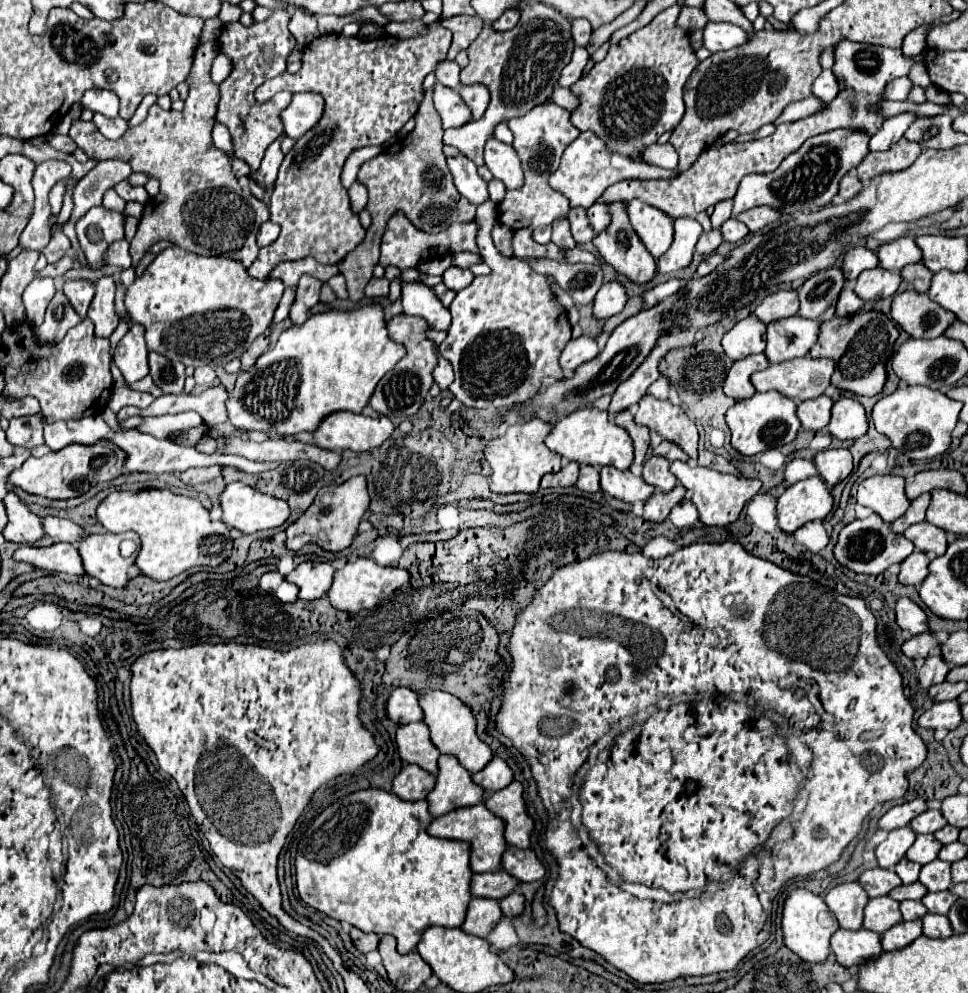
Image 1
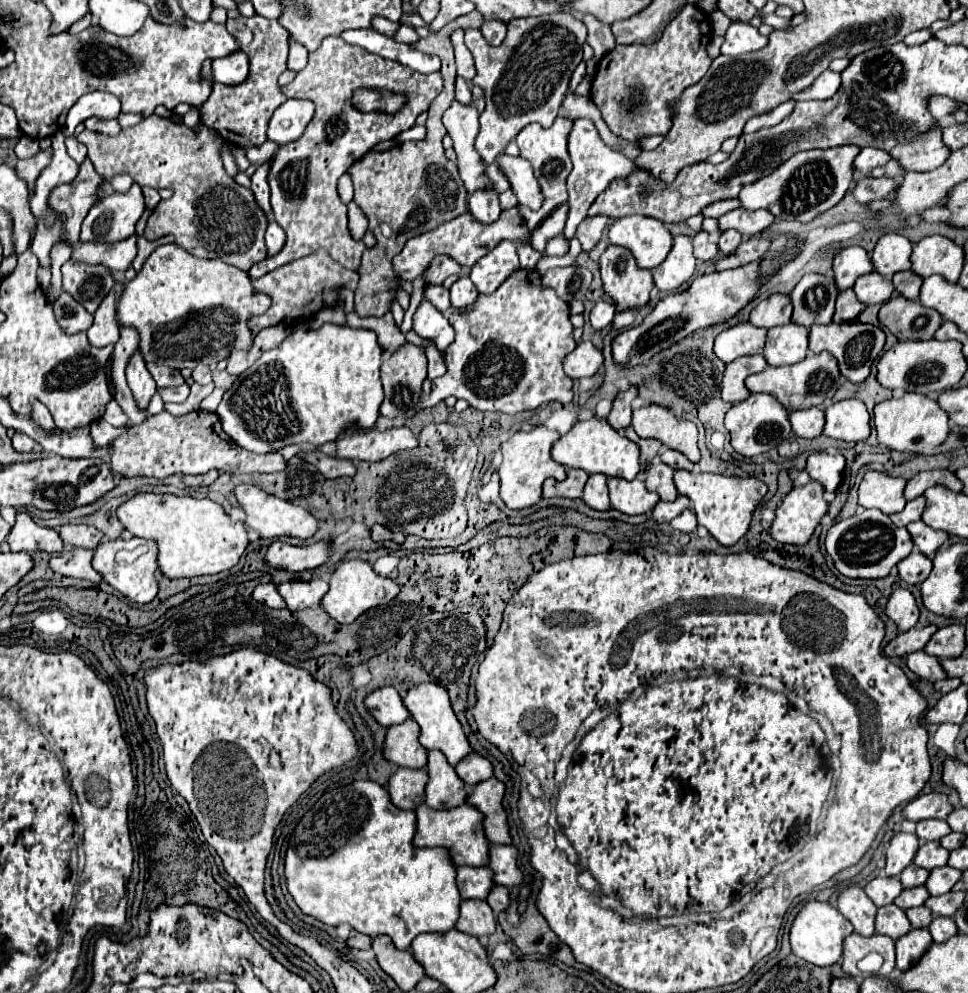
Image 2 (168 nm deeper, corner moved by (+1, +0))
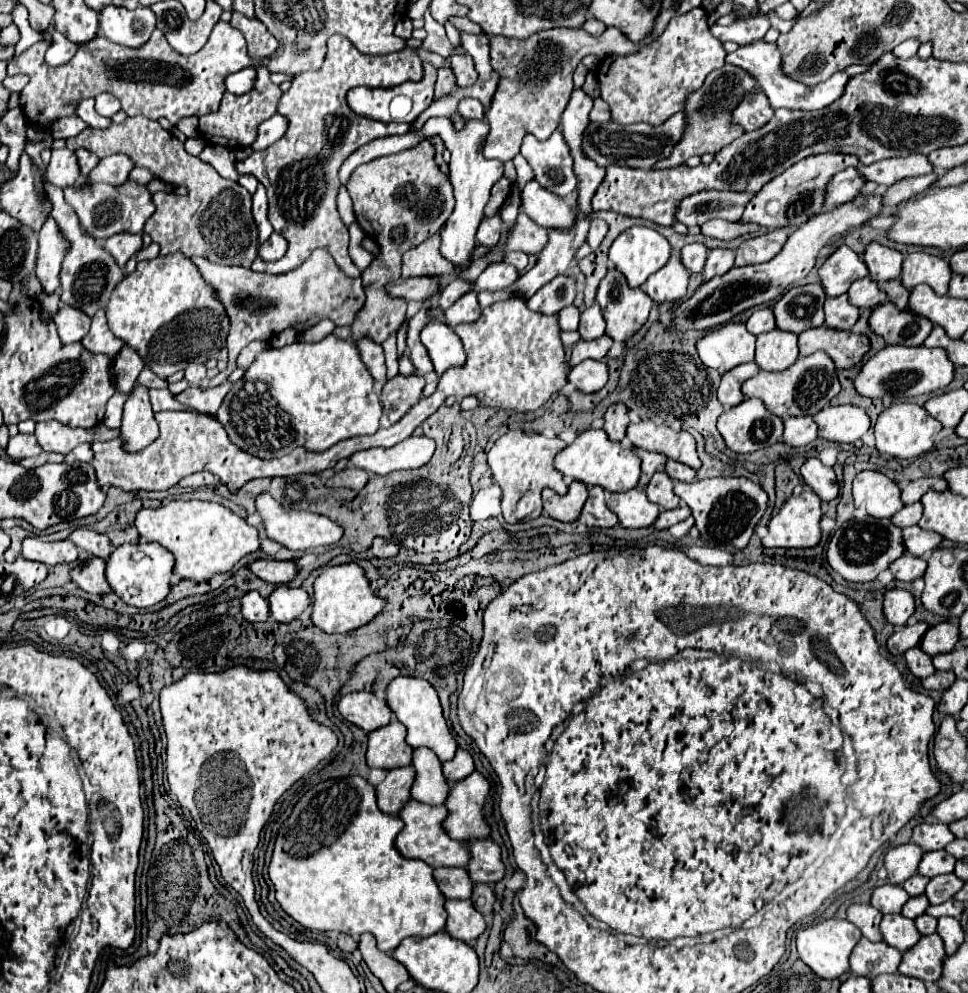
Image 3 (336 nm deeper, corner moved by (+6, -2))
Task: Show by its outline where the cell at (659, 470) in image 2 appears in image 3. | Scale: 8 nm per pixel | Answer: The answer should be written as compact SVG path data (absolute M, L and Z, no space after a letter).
M660 469L652 477L652 481L646 487L646 495L648 495L648 499L652 503L656 503L656 505L660 505L664 509L674 509L674 507L680 505L680 499L672 491L672 479L666 477L664 469Z

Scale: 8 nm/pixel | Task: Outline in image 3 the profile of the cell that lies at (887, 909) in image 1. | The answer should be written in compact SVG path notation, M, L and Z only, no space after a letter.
M884 915L882 923L880 923L884 941L892 947L896 947L898 951L908 951L912 949L918 941L920 941L920 933L914 925L912 919L906 919L902 915Z

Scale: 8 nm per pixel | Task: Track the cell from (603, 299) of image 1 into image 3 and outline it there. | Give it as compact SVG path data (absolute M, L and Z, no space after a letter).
M592 305L588 307L582 317L580 317L580 327L578 327L578 333L584 341L594 341L598 337L604 335L604 317L602 317L602 311L600 311L600 305Z

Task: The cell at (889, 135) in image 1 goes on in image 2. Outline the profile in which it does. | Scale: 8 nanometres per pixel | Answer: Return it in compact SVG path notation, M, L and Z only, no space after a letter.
M863 147L861 153L857 155L855 159L855 181L863 179L863 177L869 177L871 169L873 167L879 167L879 165L885 165L887 161L891 159L891 155L883 149L877 149L877 147Z

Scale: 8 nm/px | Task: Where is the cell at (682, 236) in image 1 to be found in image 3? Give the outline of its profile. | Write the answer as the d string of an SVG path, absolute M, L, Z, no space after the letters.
M672 255L668 265L662 267L658 273L650 275L642 289L654 303L680 301L688 291L688 277L690 273L682 265L680 257Z

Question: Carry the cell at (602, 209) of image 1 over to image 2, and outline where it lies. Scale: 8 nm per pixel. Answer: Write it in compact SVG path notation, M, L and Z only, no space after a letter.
M643 215L613 219L607 233L611 243L627 247L635 255L637 265L643 269L655 269L663 263L673 245L673 235L665 223Z

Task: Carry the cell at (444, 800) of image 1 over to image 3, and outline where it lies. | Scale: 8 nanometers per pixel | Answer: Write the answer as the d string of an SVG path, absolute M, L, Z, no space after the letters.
M418 747L414 749L412 765L416 769L416 779L410 789L412 799L426 805L442 805L450 787L442 775L442 765L436 753L426 747Z

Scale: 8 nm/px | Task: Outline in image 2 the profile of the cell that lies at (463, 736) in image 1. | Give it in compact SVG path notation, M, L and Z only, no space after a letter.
M419 683L419 685L409 689L409 693L407 693L407 697L403 701L407 703L407 709L409 709L411 717L421 727L419 741L421 741L421 745L425 749L443 751L451 765L457 765L459 761L463 761L467 755L473 753L473 749L471 749L471 745L469 745L469 741L467 741L467 737L463 733L463 727L461 727L453 707L451 707L451 699L449 699L445 687L441 687L437 683Z

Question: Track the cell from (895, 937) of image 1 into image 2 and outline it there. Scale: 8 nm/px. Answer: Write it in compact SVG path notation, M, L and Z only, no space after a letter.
M911 929L907 935L899 937L895 941L895 953L897 953L897 969L907 971L911 963L915 963L923 951L931 945L931 935L927 929Z

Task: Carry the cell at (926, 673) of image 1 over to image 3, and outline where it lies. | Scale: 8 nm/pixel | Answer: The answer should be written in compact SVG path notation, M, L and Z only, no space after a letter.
M920 647L908 649L908 651L904 653L904 657L906 657L906 663L908 663L908 669L910 669L916 677L920 677L920 679L930 677L930 675L936 671L934 665L932 665L932 657L926 655Z

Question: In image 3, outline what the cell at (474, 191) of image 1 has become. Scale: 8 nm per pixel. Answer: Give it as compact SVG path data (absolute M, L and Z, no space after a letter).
M500 215L484 219L480 223L480 227L478 227L478 233L476 233L478 245L482 245L482 247L494 247L498 243L498 239L500 239L500 231L502 231Z

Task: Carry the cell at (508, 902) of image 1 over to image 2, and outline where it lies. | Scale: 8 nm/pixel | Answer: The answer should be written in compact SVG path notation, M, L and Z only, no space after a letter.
M495 885L487 897L487 903L491 905L495 915L503 913L509 907L509 889L503 885Z

